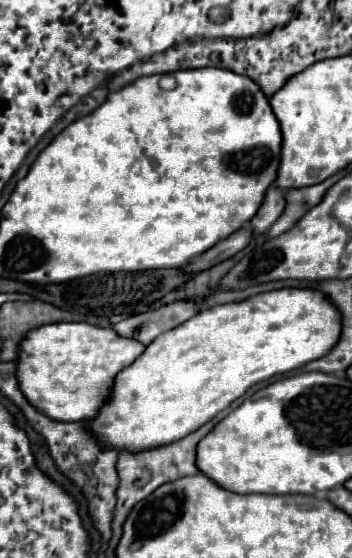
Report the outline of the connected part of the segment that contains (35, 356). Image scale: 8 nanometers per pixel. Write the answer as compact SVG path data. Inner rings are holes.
M59 323L59 325L43 325L39 329L31 329L27 337L19 343L17 353L17 383L25 399L43 415L55 421L87 421L95 417L101 403L107 399L109 387L113 383L115 373L123 367L131 365L135 357L145 351L145 345L137 341L123 339L113 333L111 327L95 327L89 323Z

